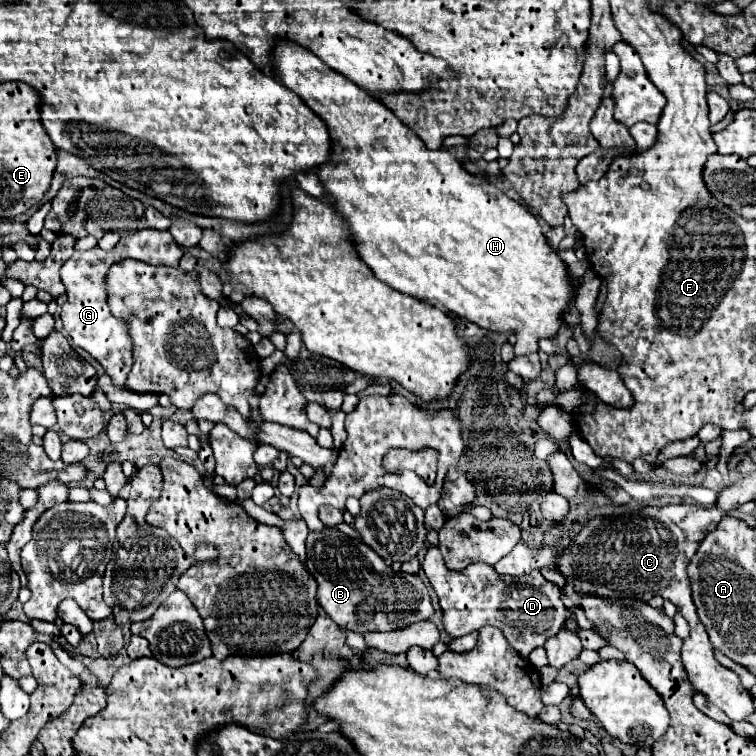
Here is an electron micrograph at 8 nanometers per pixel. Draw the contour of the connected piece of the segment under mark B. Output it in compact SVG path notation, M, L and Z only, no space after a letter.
M335 528L309 532L305 568L317 582L319 606L343 630L359 634L387 632L433 616L433 606L423 582L419 584L413 576L393 572L379 554Z

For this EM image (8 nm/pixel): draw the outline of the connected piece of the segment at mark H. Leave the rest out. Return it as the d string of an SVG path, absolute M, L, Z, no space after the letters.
M281 40L273 52L273 60L275 60L275 68L277 68L277 76L281 78L281 82L293 90L317 116L321 116L329 128L331 140L333 140L333 152L331 158L333 162L325 164L325 168L317 170L317 176L323 184L323 188L337 200L335 210L347 220L349 228L351 228L351 236L357 244L357 252L361 256L361 260L373 270L373 274L389 284L391 288L413 296L421 302L431 302L433 306L439 306L441 310L451 312L453 316L459 318L467 318L469 322L477 324L479 328L485 328L489 332L513 332L517 334L517 354L527 354L527 352L537 352L539 350L539 340L541 338L549 338L553 340L563 324L563 314L569 310L575 290L579 286L577 280L573 280L569 276L567 264L559 258L559 254L551 248L551 244L547 242L547 238L541 232L541 226L537 222L537 218L523 208L519 202L511 200L507 194L503 194L499 188L495 188L489 180L479 178L479 176L471 176L453 154L449 154L447 150L427 150L425 144L415 136L415 132L411 132L383 102L375 100L373 96L369 96L367 92L363 92L357 84L351 84L351 80L347 80L345 76L339 76L339 72L327 68L327 64L323 64L313 52L307 52L305 48L301 48L299 44L293 44L289 40Z

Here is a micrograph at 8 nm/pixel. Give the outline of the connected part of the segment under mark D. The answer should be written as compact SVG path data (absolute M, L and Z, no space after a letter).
M435 546L427 548L421 568L439 598L443 628L451 638L461 638L487 624L495 624L505 632L517 654L527 660L531 650L543 646L551 636L555 636L567 620L567 608L561 602L559 586L547 582L541 572L515 578L499 576L493 566L481 562L471 564L461 572L453 572L445 566L443 556Z

